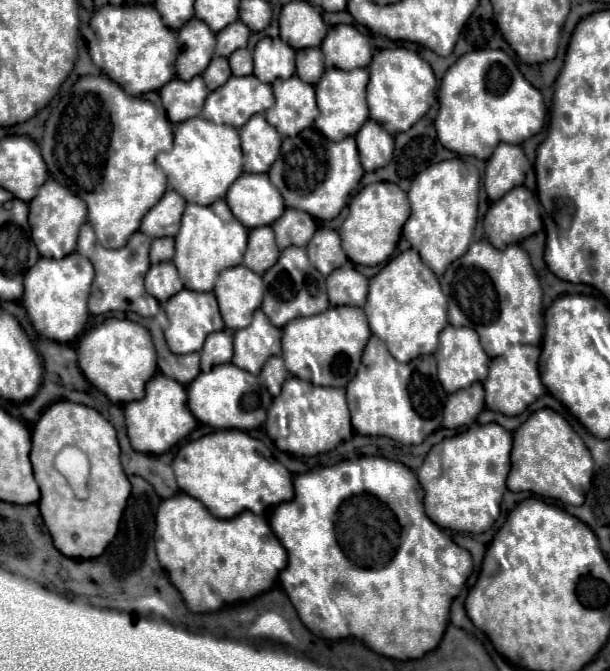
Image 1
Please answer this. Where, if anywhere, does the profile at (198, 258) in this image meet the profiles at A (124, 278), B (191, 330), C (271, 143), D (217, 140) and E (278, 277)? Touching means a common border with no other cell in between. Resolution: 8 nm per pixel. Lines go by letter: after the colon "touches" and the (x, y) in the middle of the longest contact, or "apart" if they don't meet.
A: apart
B: touches (202, 291)
C: apart
D: touches (206, 204)
E: apart

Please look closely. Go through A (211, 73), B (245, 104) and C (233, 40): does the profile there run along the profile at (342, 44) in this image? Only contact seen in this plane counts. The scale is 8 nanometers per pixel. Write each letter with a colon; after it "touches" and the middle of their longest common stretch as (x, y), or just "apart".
A: apart
B: apart
C: apart

